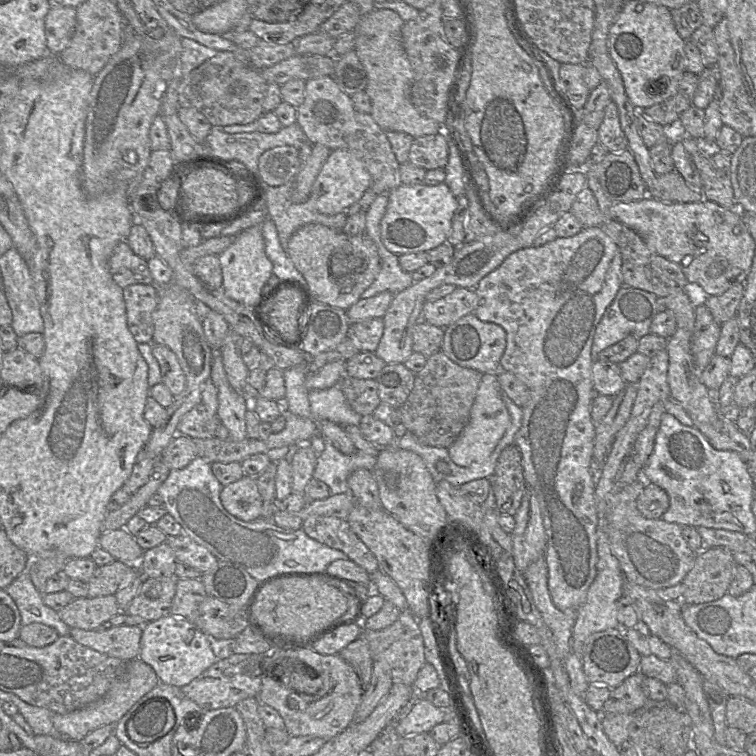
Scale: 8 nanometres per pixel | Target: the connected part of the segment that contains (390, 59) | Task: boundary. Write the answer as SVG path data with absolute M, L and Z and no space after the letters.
M374 9L355 28L355 51L367 75L364 89L371 100L371 116L384 132L404 132L413 138L442 132L442 125L422 115L411 101L414 72L402 45L405 21L393 10Z

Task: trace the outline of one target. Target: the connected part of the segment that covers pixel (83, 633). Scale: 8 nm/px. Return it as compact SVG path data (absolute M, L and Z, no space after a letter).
M117 625L106 630L72 628L69 636L77 643L102 654L130 661L139 656L142 627Z

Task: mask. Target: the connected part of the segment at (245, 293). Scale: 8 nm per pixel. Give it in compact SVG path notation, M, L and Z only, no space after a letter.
M255 225L241 231L233 243L220 255L222 271L222 289L225 294L248 307L252 307L259 299L263 287L273 275L273 265L265 253L265 244L261 225Z

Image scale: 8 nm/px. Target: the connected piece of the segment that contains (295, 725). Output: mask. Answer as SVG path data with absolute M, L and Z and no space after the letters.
M312 648L295 650L293 658L282 659L275 667L285 663L286 665L299 664L302 669L296 667L296 671L307 670L312 678L315 678L317 673L322 679L321 688L313 695L297 693L272 677L262 674L261 689L257 696L259 704L268 705L280 714L284 721L284 728L290 737L315 736L328 741L343 732L352 723L364 693L352 666L339 654L321 655Z

